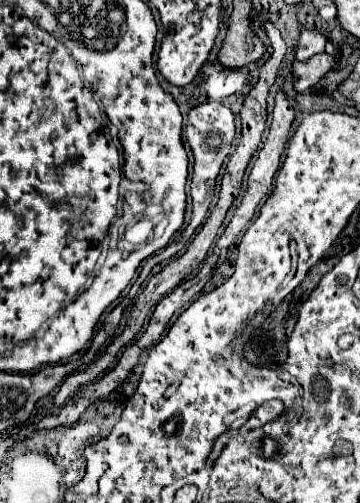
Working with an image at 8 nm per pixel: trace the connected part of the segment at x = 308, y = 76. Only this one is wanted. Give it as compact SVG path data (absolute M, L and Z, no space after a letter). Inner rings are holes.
M327 52L315 54L313 58L305 62L293 62L293 74L295 74L295 90L305 92L313 88L325 74L335 66L335 58L329 56Z

